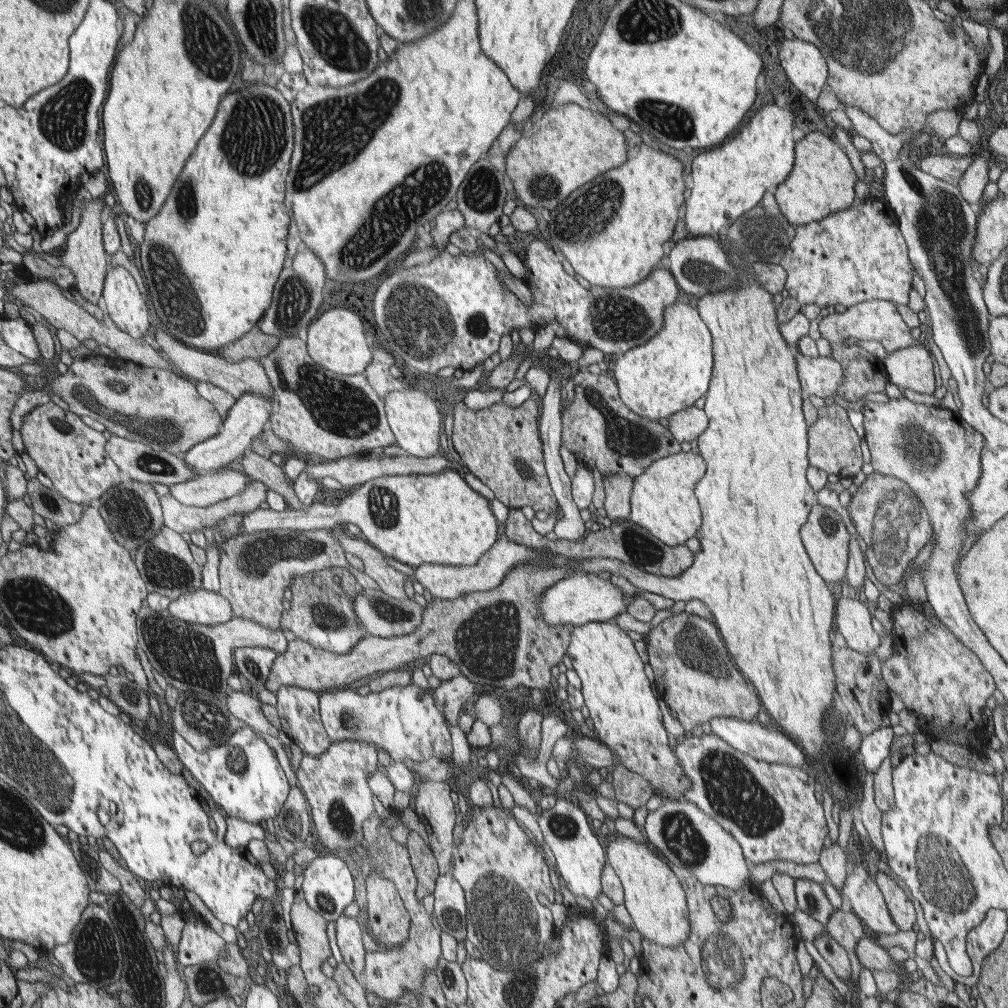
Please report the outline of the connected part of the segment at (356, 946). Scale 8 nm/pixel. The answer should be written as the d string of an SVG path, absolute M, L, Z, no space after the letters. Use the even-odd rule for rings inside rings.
M343 914L333 923L344 963L356 977L362 975L365 962L365 946L362 941L364 927L357 922L357 918L350 918Z

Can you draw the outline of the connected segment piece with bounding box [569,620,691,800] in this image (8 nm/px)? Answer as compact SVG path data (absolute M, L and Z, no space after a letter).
M615 620L586 623L571 631L569 656L580 677L581 693L600 742L610 748L628 770L648 779L655 794L661 792L668 796L665 800L683 798L691 782L683 773L681 760L668 746L660 706L652 694L652 684L644 674L644 662L632 638L616 626Z

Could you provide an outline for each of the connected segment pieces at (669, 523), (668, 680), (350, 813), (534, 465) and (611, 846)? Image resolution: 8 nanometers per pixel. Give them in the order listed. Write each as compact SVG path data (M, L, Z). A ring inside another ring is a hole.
M678 452L652 464L642 475L634 477L630 497L630 521L647 528L662 542L675 547L694 538L701 528L702 509L694 496L698 481L705 476L708 465L700 454Z
M681 612L668 617L644 639L649 662L657 675L657 689L686 731L718 717L754 721L760 700L756 687L734 666L734 657L716 623L702 616Z
M342 740L333 742L329 749L320 756L304 754L297 775L297 784L302 789L308 806L312 813L312 826L315 826L316 837L326 848L330 848L332 852L344 850L352 854L360 854L365 856L363 851L363 842L365 842L365 832L363 827L366 826L366 820L375 814L374 793L368 787L368 776L376 773L376 746L371 742L362 742L361 740Z
M536 396L529 397L515 408L498 402L485 409L472 410L463 402L457 403L452 424L452 446L470 473L486 484L502 504L510 509L520 510L529 506L535 512L545 511L548 515L555 515L557 498L554 498L556 494L552 494L546 478L542 440L538 432L541 409ZM514 454L518 454L518 458L530 466L534 476L526 478L522 474L522 468L518 468L518 458Z
M612 834L607 838L606 852L609 855L610 866L621 880L624 905L632 918L633 929L639 932L642 939L648 938L666 948L680 946L688 940L691 926L688 897L667 860L647 844L620 834Z

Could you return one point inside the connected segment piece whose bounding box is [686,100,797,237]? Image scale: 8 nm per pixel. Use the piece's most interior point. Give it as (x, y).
(732, 179)

